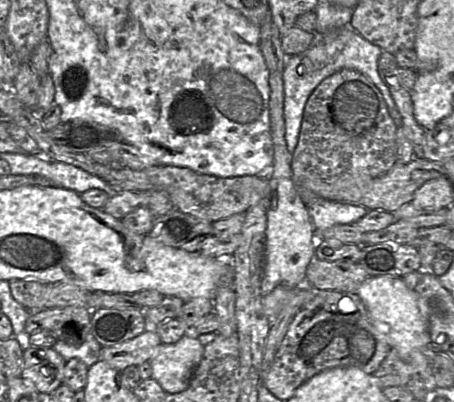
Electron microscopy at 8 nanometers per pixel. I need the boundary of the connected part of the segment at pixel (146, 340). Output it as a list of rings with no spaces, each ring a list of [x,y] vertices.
[[[143,332],[132,340],[112,347],[102,347],[100,361],[105,361],[112,368],[122,371],[130,365],[139,366],[153,357],[154,348],[161,344],[157,333]]]

